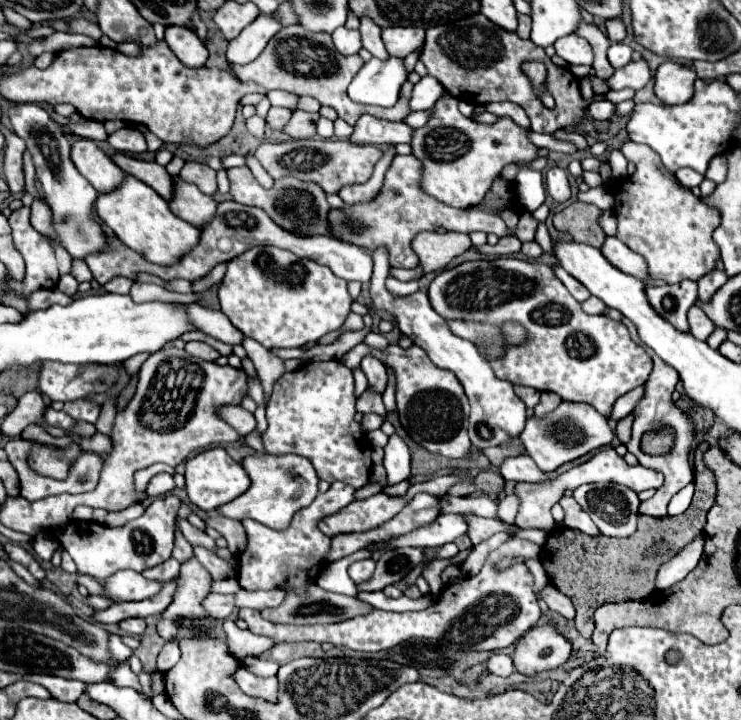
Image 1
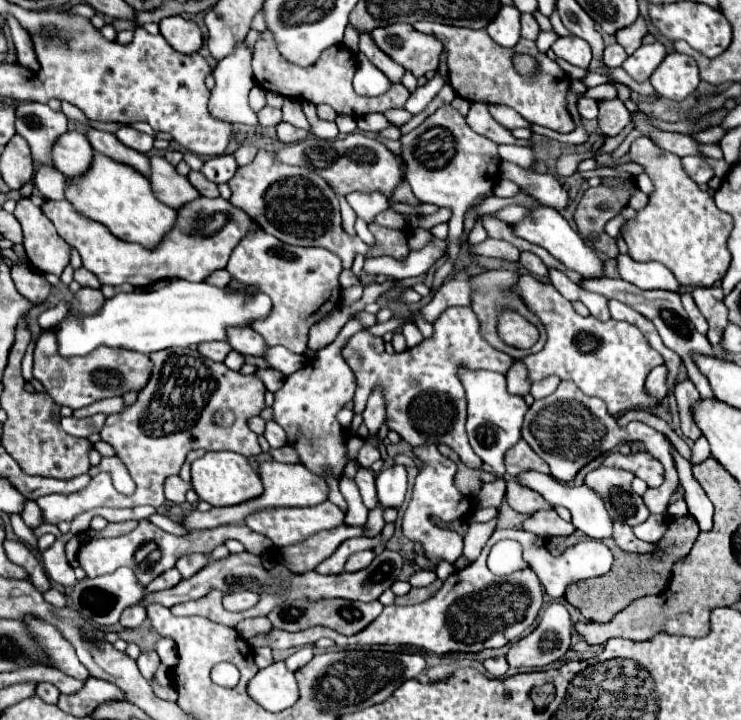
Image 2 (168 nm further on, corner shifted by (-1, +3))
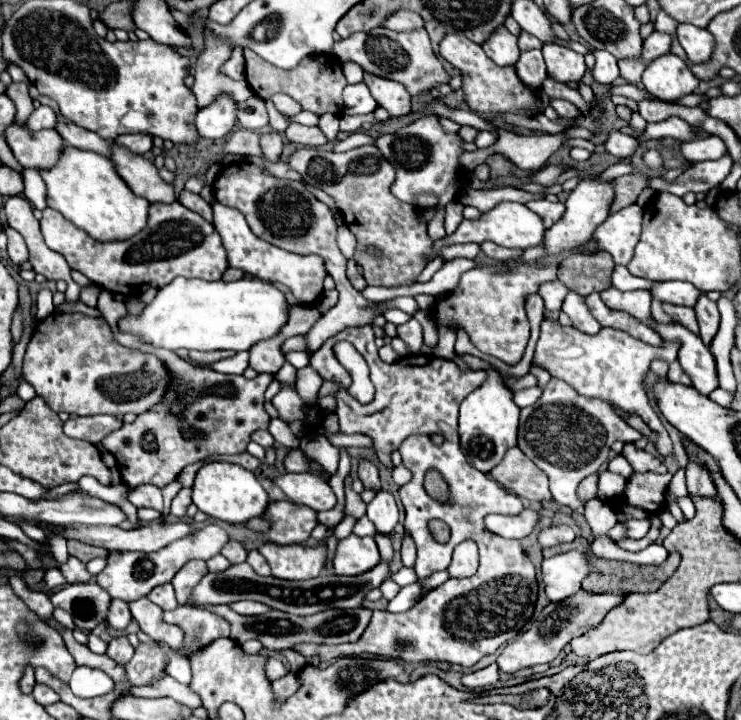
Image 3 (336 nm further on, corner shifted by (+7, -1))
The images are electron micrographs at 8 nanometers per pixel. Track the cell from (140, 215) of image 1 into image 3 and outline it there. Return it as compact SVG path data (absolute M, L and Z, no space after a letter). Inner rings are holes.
M64 146L58 162L52 168L38 172L46 182L46 204L66 216L78 228L86 230L96 240L128 240L146 226L150 202L136 196L126 186L106 156Z

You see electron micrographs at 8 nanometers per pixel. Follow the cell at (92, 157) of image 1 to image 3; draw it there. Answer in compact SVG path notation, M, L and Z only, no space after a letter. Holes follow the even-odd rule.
M12 122L4 130L4 138L14 152L16 160L24 168L48 168L54 166L64 140L60 140L58 132L54 130L40 130L40 132L30 132L26 124L16 124Z

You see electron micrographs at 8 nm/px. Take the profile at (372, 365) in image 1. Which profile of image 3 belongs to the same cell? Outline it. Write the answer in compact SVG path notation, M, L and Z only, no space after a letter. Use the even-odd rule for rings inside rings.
M362 460L360 468L358 468L358 478L362 480L366 490L374 490L380 492L380 478L378 478L378 468L374 462L370 460Z

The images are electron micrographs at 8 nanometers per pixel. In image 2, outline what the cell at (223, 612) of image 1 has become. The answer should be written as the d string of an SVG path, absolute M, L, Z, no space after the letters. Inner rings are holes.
M234 592L234 594L224 594L222 604L226 610L246 610L258 602L258 594L252 592Z

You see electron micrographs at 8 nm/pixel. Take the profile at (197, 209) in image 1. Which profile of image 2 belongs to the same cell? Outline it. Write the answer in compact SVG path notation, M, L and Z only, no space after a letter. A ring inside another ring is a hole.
M152 156L150 162L154 172L154 176L150 176L150 184L160 202L178 210L184 204L202 196L186 176L180 176L176 168L164 160L164 156Z

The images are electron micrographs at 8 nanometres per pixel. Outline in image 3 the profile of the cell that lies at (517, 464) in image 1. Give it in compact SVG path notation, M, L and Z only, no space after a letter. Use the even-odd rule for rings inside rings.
M604 470L600 474L600 480L598 480L598 500L606 502L610 498L616 498L622 494L622 488L624 488L626 480L620 476L620 474L614 474L610 470Z

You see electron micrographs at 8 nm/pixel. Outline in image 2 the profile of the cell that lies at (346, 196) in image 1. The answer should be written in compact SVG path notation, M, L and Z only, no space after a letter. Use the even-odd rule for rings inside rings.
M374 190L374 192L350 192L350 194L346 194L346 200L354 208L358 218L362 218L366 222L370 222L378 212L388 208L388 198L380 190Z

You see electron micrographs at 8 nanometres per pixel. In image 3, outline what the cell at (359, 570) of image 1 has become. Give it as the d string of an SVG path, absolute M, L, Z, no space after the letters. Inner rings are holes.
M350 534L336 548L332 572L344 576L358 576L372 570L376 564L380 564L380 552L376 548L374 538L372 536L358 538Z

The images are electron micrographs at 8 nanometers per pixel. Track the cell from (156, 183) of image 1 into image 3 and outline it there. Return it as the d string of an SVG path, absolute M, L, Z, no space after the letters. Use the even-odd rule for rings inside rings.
M64 120L56 122L54 128L68 146L74 146L80 150L92 150L92 152L102 154L102 156L110 156L110 142L102 140L98 134L84 130L72 122L64 122Z

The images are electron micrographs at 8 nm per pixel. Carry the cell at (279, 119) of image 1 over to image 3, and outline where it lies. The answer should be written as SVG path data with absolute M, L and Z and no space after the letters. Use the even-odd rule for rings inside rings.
M250 96L248 100L238 104L238 122L246 130L264 130L268 126L268 114L264 100L258 96Z

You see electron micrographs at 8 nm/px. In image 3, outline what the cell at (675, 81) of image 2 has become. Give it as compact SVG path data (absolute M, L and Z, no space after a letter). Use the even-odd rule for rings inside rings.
M668 52L646 66L642 84L660 100L676 100L692 94L698 88L700 80L690 72L688 64L682 58Z

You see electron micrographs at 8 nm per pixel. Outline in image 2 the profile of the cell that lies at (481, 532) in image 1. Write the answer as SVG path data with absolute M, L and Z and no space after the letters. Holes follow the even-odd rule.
M554 510L550 512L536 512L534 516L528 516L522 524L524 530L534 532L542 538L550 538L550 536L570 536L574 532L572 522L562 520Z

